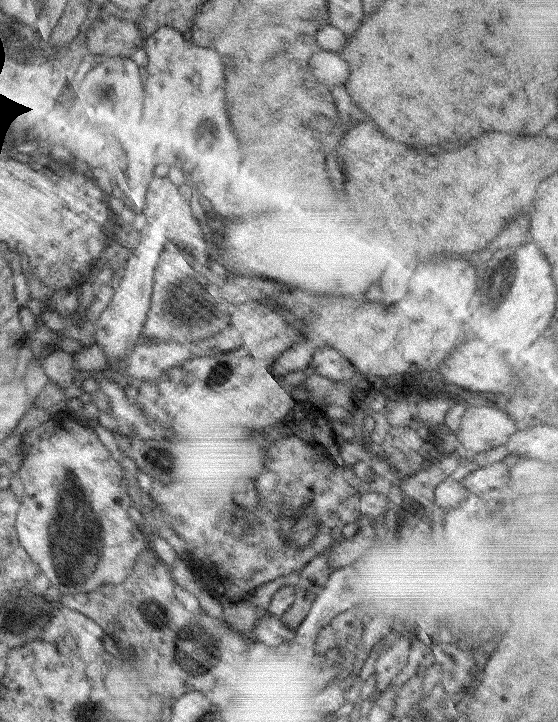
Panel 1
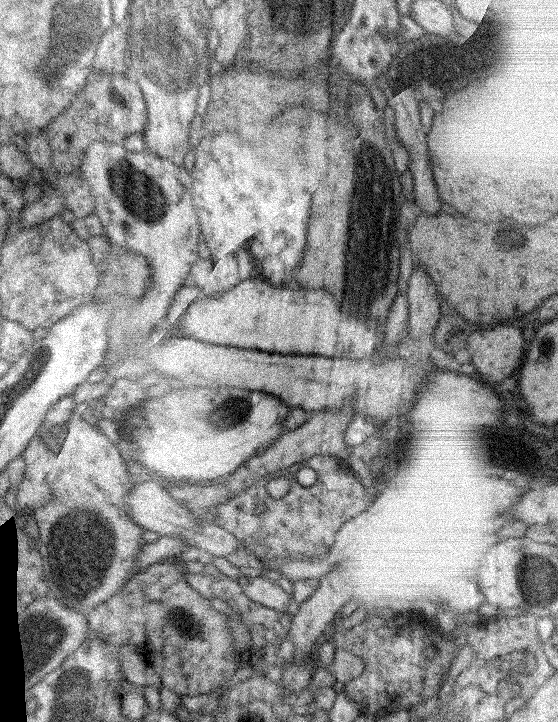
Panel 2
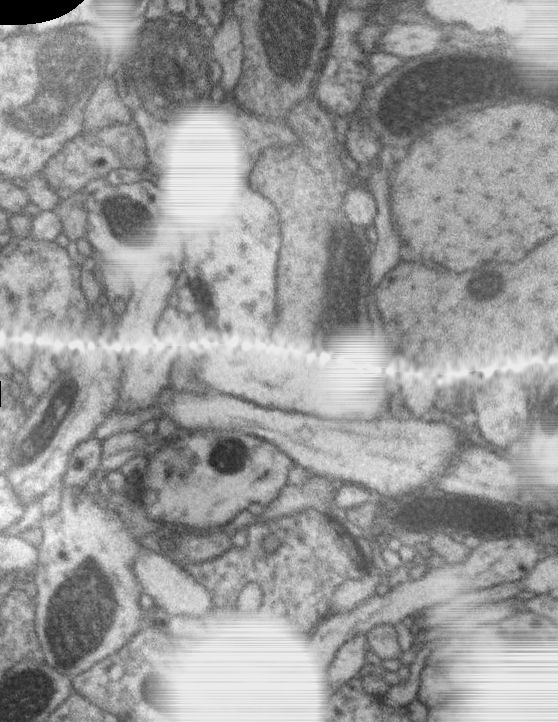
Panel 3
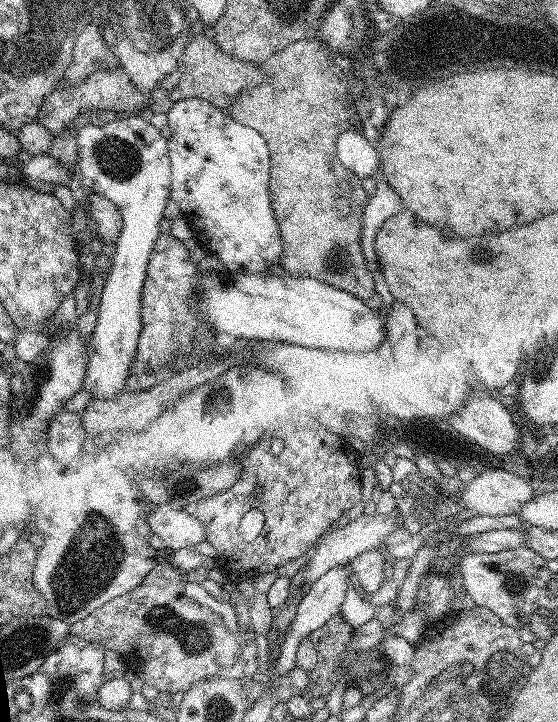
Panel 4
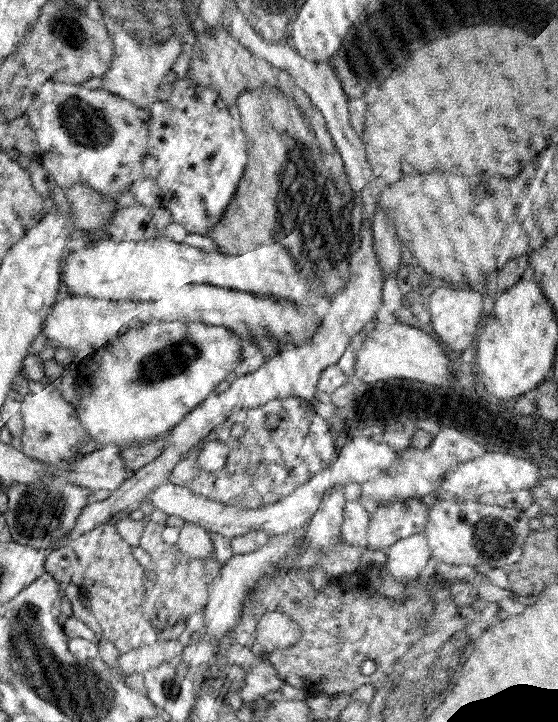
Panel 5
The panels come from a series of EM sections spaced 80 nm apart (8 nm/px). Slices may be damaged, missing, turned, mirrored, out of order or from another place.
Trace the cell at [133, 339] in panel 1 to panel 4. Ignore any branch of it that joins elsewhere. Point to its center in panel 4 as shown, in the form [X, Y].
[128, 160]

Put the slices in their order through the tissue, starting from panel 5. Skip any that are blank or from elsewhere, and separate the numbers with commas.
5, 2, 3, 4, 1

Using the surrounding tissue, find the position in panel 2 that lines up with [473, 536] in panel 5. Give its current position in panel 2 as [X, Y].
[517, 577]

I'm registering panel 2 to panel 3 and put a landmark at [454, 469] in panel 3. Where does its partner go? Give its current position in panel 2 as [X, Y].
[456, 399]

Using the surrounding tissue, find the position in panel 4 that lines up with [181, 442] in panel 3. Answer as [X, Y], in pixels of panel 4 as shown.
[160, 402]

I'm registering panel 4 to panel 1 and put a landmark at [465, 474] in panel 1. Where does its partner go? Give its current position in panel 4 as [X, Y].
[493, 533]

